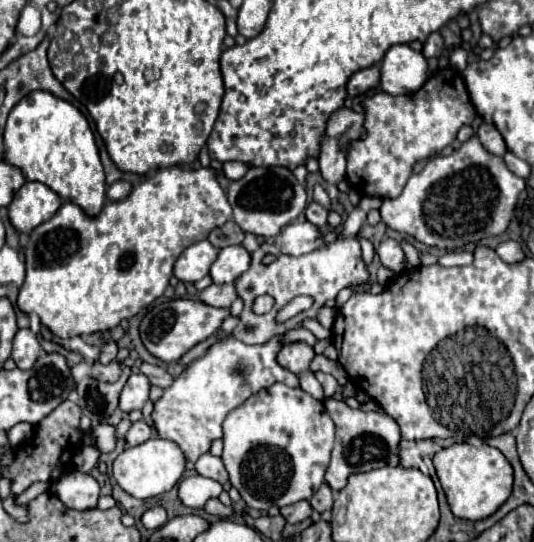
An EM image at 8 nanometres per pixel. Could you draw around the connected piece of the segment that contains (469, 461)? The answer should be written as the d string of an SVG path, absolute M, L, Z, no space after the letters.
M476 436L473 438L475 442L469 441L469 438L450 448L442 448L434 456L434 468L454 516L464 520L482 520L494 514L510 496L512 468L498 448L492 448L485 442L476 446Z

